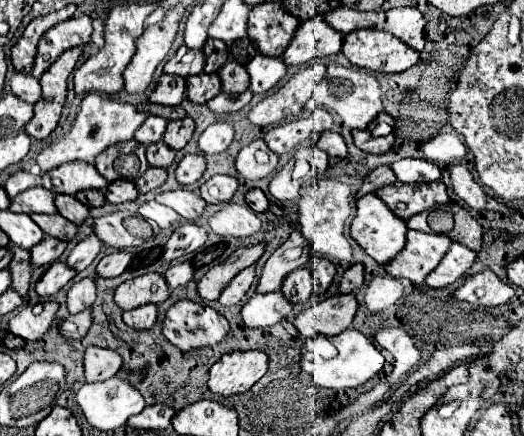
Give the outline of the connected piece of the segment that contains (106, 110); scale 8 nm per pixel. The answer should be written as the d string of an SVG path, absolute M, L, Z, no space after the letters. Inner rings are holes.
M97 93L87 95L81 103L81 111L75 119L75 125L71 129L71 133L67 133L61 141L57 141L55 145L43 149L37 155L37 163L41 167L41 171L51 171L53 167L59 167L61 163L67 161L85 161L85 163L93 163L95 157L107 149L109 145L121 143L121 141L129 141L133 139L135 131L143 125L143 121L147 119L145 113L137 111L135 105L131 103L123 103L123 101L115 101L109 97L101 97Z

